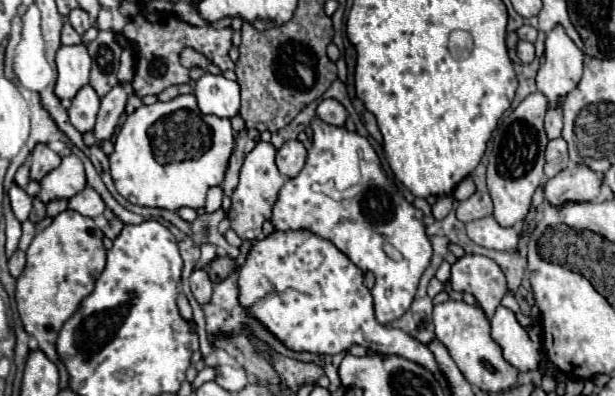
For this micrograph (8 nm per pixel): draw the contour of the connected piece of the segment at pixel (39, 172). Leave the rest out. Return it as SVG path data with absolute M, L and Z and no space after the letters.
M38 144L32 154L30 154L30 178L40 182L48 172L52 172L54 168L60 166L60 156L56 152L52 152L48 146Z

